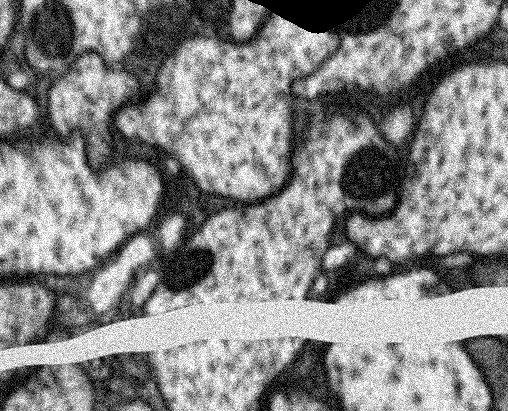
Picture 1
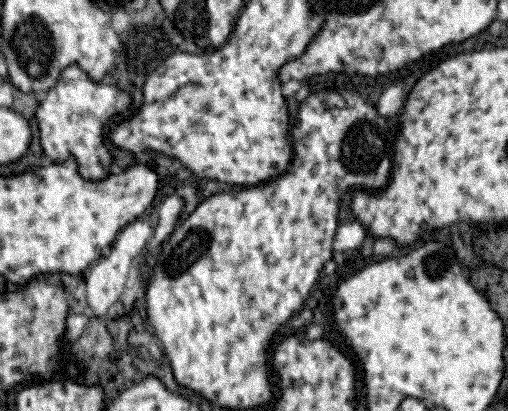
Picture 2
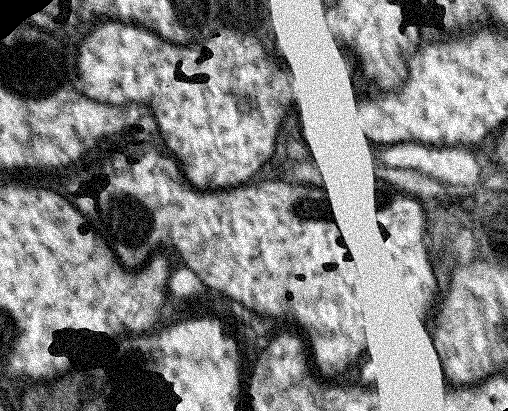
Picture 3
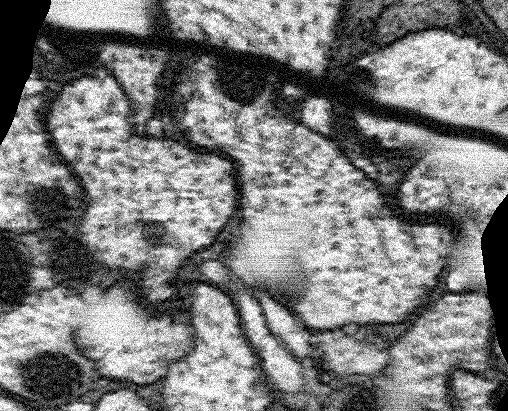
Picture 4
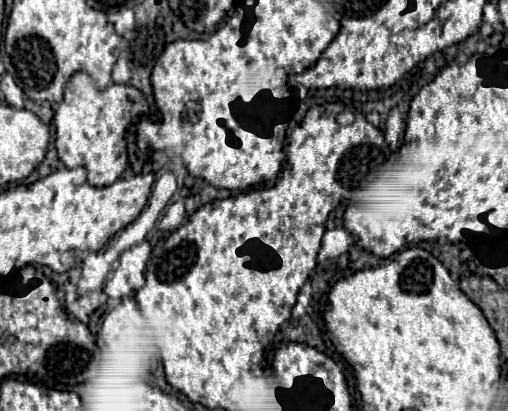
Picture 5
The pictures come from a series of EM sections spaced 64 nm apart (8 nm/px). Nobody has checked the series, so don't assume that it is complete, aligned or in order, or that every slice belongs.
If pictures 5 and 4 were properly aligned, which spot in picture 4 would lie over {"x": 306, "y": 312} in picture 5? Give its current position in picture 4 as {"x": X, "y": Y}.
{"x": 376, "y": 163}

